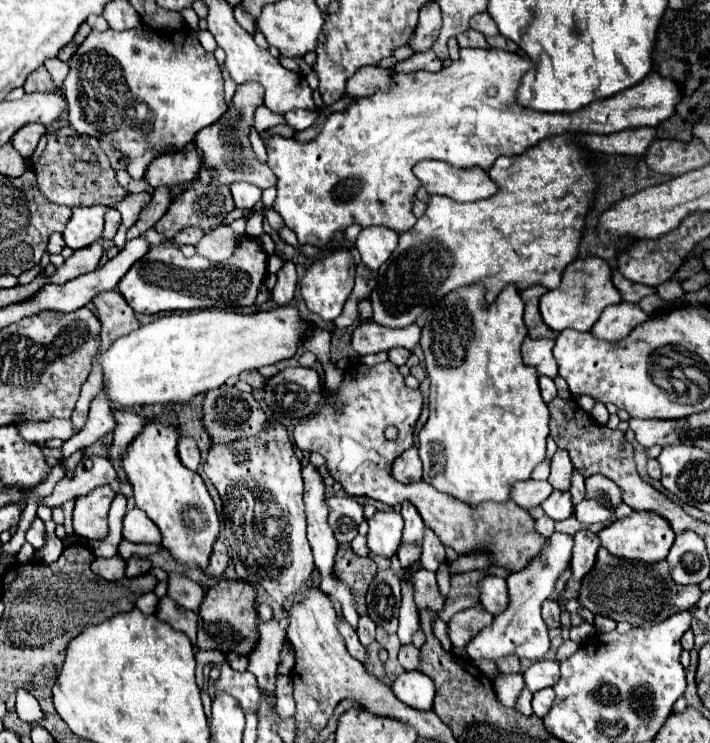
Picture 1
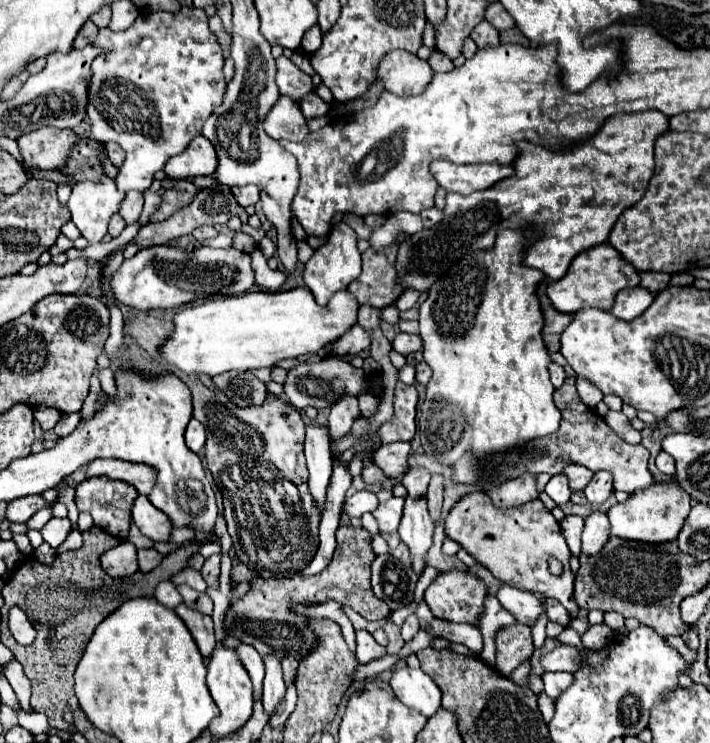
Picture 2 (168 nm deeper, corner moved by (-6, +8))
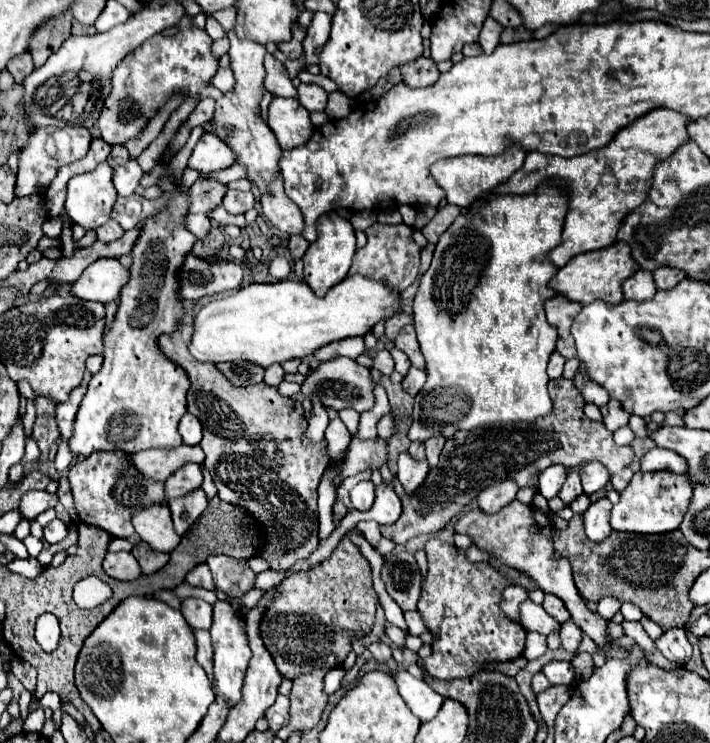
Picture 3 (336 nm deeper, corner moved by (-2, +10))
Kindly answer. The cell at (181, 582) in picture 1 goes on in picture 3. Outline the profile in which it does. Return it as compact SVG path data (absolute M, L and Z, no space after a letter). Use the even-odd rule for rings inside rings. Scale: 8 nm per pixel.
M200 598L182 600L182 614L194 630L208 630L212 624L212 604Z

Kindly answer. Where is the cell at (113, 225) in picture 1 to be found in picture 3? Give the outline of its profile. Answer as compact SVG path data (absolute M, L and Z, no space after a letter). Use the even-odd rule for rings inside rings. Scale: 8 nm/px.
M108 220L106 224L102 224L98 230L96 230L96 236L100 242L114 242L118 238L122 238L124 230L114 222L114 220Z

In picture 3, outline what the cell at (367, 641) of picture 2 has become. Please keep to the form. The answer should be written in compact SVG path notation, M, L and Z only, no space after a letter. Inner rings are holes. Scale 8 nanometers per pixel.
M382 642L370 644L368 650L372 652L372 656L374 656L378 662L386 662L388 658L392 658L392 648L390 648L388 644L382 644Z

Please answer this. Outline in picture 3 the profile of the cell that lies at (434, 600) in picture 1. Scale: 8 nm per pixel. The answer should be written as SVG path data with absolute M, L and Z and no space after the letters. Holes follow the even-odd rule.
M438 538L426 542L426 554L428 574L418 612L434 642L432 656L424 660L424 670L438 680L452 680L472 676L490 662L508 662L522 656L526 630L500 610L502 592L514 582L488 562L470 562L462 548Z

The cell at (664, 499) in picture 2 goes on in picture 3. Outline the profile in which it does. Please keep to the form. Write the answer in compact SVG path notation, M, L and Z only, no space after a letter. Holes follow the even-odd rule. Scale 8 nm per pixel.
M670 470L634 474L630 484L620 494L620 502L612 508L610 524L614 530L620 532L636 532L636 534L672 532L682 524L690 498L692 498L692 484L684 474L674 474Z

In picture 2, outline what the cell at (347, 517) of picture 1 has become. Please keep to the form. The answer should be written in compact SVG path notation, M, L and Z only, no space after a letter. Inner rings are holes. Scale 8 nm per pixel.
M360 490L360 492L356 492L356 494L352 494L352 496L346 498L342 510L344 510L350 518L360 518L362 514L372 512L376 506L378 506L376 494L366 492L366 490Z

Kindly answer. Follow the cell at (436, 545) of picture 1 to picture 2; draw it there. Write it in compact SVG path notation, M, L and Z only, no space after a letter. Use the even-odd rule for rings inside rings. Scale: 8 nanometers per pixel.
M432 476L426 500L428 500L430 516L432 516L434 524L438 524L440 514L442 514L442 476Z

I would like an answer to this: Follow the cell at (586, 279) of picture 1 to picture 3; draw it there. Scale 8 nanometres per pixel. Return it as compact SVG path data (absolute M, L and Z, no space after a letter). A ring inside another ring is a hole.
M616 242L608 248L574 256L566 266L562 266L558 270L558 274L550 280L550 286L558 294L562 294L574 302L580 302L580 304L590 304L594 300L602 300L608 304L620 304L624 300L622 282L626 278L630 278L636 270L638 270L638 264L632 258L630 246L626 242Z

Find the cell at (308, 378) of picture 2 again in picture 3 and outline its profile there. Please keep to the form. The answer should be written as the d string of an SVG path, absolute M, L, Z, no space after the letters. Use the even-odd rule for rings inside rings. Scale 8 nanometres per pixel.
M334 358L330 362L322 362L302 384L302 394L310 398L316 394L326 406L334 410L342 408L354 408L356 412L366 412L374 406L374 386L376 382L372 380L370 368L360 366L356 360L350 358Z

